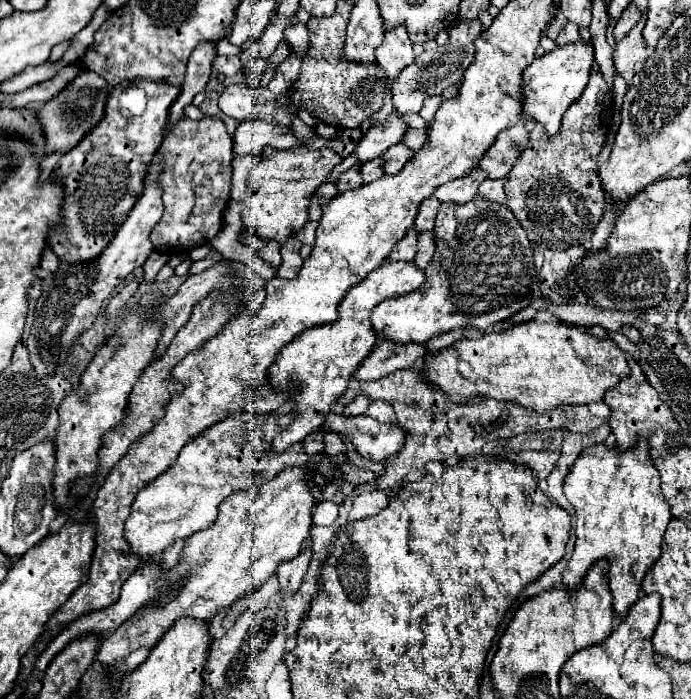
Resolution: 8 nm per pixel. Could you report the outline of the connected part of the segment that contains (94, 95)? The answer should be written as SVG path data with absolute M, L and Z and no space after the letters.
M83 71L69 83L69 87L63 93L59 93L55 99L47 103L41 103L37 107L37 115L41 119L47 137L45 151L47 153L59 149L69 151L71 145L77 145L77 141L81 141L81 135L85 135L97 123L97 119L103 117L103 107L107 97L109 97L109 83L93 71Z

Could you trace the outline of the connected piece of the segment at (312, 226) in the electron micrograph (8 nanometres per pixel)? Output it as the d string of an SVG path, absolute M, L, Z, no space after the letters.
M307 221L307 223L301 227L301 231L295 233L295 237L297 237L303 245L313 245L313 243L315 243L315 229L317 229L317 223Z

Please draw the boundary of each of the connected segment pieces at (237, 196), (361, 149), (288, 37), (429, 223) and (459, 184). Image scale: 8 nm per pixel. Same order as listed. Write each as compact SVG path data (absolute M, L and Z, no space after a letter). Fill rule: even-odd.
M235 155L233 157L233 193L231 197L235 201L243 199L245 193L245 179L249 175L249 171L257 165L257 157L255 155Z
M389 115L387 121L383 121L377 127L371 127L361 141L355 143L355 151L353 155L357 157L361 167L363 163L371 161L373 157L379 157L381 153L385 153L385 149L389 149L391 145L397 145L401 141L401 137L405 135L409 127L397 117L397 115Z
M299 23L297 27L291 27L285 31L285 41L289 43L291 47L291 53L297 55L297 57L303 57L305 51L307 51L307 43L309 43L309 27L307 23Z
M429 197L421 203L419 211L417 211L417 221L415 221L415 229L421 233L421 231L431 231L433 229L433 221L435 221L435 215L437 215L437 207L441 203L435 199L435 197Z
M473 169L469 175L437 187L433 195L441 203L465 203L477 197L477 187L481 185L483 179L485 179L485 173L481 173L481 169Z

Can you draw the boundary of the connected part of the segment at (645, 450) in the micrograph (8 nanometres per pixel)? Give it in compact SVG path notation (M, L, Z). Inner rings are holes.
M639 439L627 451L607 447L605 443L589 445L579 453L563 485L563 493L577 513L577 541L563 573L563 581L567 581L565 587L577 587L583 573L587 573L597 559L609 557L613 609L621 617L625 617L629 607L639 599L641 581L661 555L661 539L671 521L671 509L661 493L659 471L651 463L649 449L651 445L645 439Z

